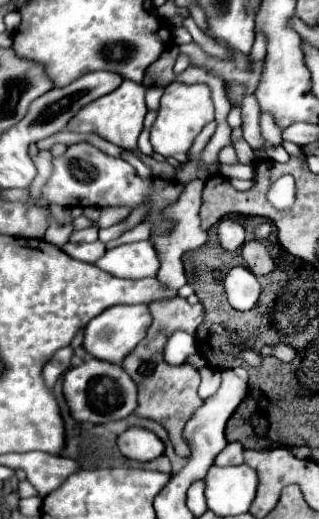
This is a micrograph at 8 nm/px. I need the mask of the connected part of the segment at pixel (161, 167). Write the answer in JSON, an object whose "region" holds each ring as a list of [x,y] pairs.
{"region":[[[138,149],[137,152],[145,164],[151,169],[153,177],[160,177],[163,179],[171,179],[175,176],[176,169],[171,166],[167,161],[155,161],[152,158],[143,155]]]}

